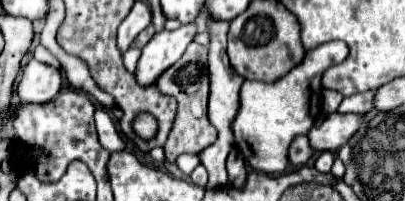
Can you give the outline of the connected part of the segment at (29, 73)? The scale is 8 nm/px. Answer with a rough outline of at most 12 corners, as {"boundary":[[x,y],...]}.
{"boundary":[[32,59],[16,93],[42,105],[60,93],[60,69]]}

